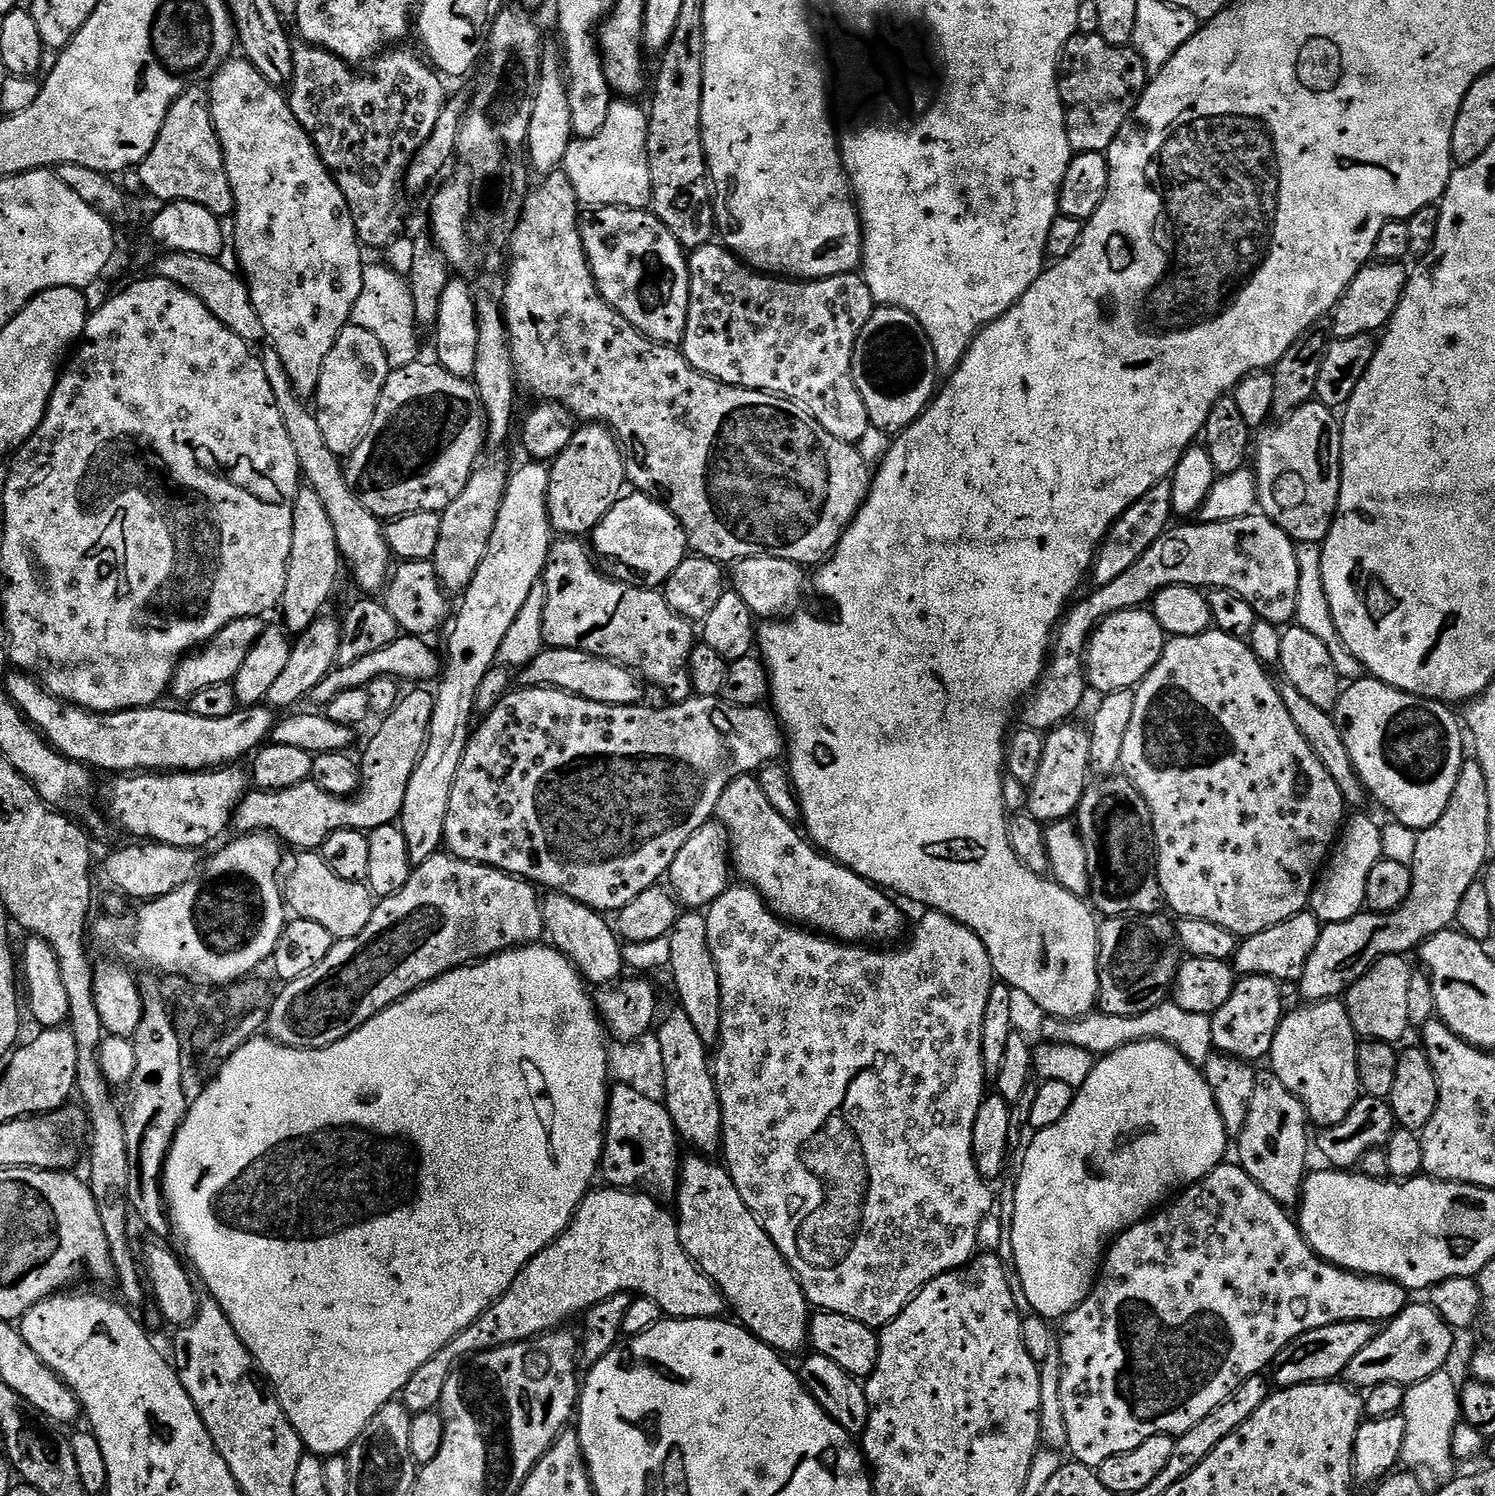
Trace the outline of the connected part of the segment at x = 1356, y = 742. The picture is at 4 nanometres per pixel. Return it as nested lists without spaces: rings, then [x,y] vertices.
[[[1371,678],[1351,681],[1341,691],[1340,701],[1336,703],[1336,724],[1340,727],[1346,750],[1356,768],[1356,775],[1360,777],[1360,783],[1364,785],[1367,795],[1371,799],[1373,796],[1389,812],[1389,817],[1402,826],[1415,830],[1434,826],[1434,822],[1438,822],[1438,818],[1446,814],[1450,794],[1454,794],[1458,774],[1466,759],[1466,736],[1457,713],[1455,716],[1448,708],[1451,707],[1447,703],[1425,700],[1415,696],[1413,692],[1403,692]]]

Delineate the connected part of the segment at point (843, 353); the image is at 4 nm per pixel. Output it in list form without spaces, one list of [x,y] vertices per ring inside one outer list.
[[[720,242],[691,249],[688,268],[689,312],[682,351],[691,368],[735,388],[753,388],[793,400],[834,438],[847,444],[859,445],[860,439],[869,435],[866,402],[858,394],[852,373],[858,334],[874,311],[863,275],[827,276],[824,280],[781,278],[749,268]]]

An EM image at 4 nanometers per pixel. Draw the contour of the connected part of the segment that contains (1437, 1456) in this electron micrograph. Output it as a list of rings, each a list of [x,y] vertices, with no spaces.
[[[1441,1370],[1430,1374],[1430,1378],[1411,1385],[1404,1393],[1402,1414],[1406,1418],[1406,1438],[1400,1455],[1401,1461],[1412,1470],[1429,1468],[1436,1476],[1451,1477],[1452,1464],[1454,1465],[1452,1439],[1457,1424],[1462,1420],[1460,1392],[1458,1384],[1456,1388],[1455,1378],[1448,1370]]]

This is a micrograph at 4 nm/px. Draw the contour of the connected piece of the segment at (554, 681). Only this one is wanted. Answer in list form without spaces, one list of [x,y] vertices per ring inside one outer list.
[[[545,647],[531,662],[525,664],[519,674],[519,683],[525,688],[557,688],[590,702],[640,704],[644,696],[645,685],[633,669],[623,668],[621,664],[613,664],[610,660],[573,648]]]

